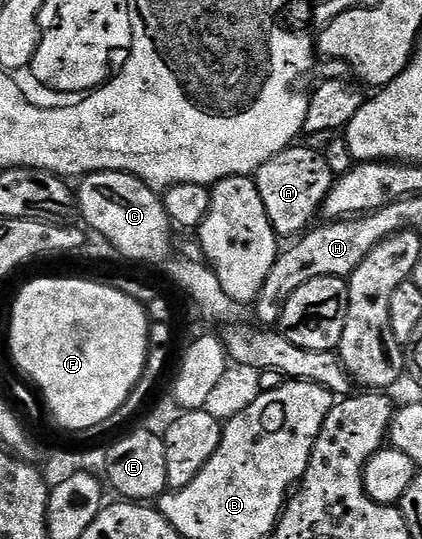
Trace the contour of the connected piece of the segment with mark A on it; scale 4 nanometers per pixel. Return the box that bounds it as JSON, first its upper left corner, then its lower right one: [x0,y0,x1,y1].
[255,147,335,238]

